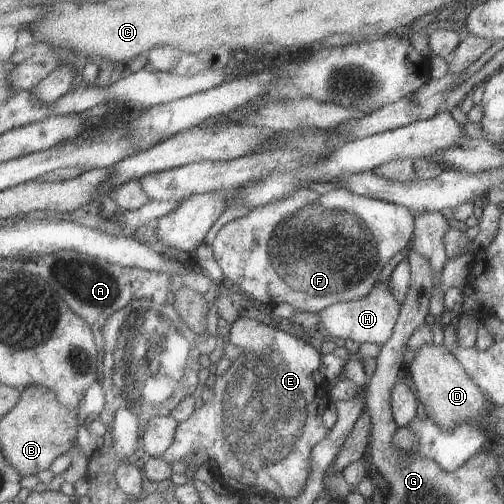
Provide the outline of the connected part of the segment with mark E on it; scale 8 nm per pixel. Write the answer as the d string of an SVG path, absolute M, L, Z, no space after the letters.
M241 311L237 319L230 324L226 341L239 348L239 356L232 360L231 365L215 380L215 386L211 386L213 397L206 401L200 408L194 409L187 420L177 423L173 442L167 447L167 450L160 456L170 465L172 462L179 461L187 466L188 474L195 471L200 464L215 470L215 476L223 478L223 483L230 488L231 491L241 494L243 490L247 490L247 494L259 494L265 496L275 496L276 498L291 499L299 496L304 491L307 477L310 473L311 464L311 447L323 440L328 433L328 429L323 425L321 416L317 412L317 403L315 403L315 390L317 386L321 386L324 376L319 372L320 357L319 350L313 346L297 339L296 337L271 327L264 325L260 321L255 321L251 312Z

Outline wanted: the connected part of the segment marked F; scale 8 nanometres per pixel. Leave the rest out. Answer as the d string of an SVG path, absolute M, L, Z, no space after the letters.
M299 187L283 198L253 207L247 215L229 221L222 226L216 232L214 240L212 240L212 255L220 268L220 272L224 274L225 283L230 285L238 295L245 296L248 300L255 300L268 307L279 304L279 302L287 302L294 310L318 313L321 309L329 305L338 302L356 301L367 296L369 291L378 282L380 278L379 272L381 272L381 268L385 266L385 263L396 252L405 252L410 247L413 223L412 212L408 208L393 204L392 202L356 195L345 189L331 189L328 192L317 193L309 188Z

